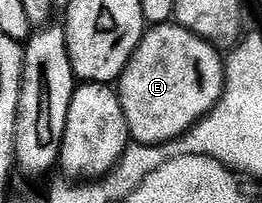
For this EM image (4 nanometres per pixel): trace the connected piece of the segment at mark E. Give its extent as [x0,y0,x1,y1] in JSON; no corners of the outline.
[117,22,224,145]

